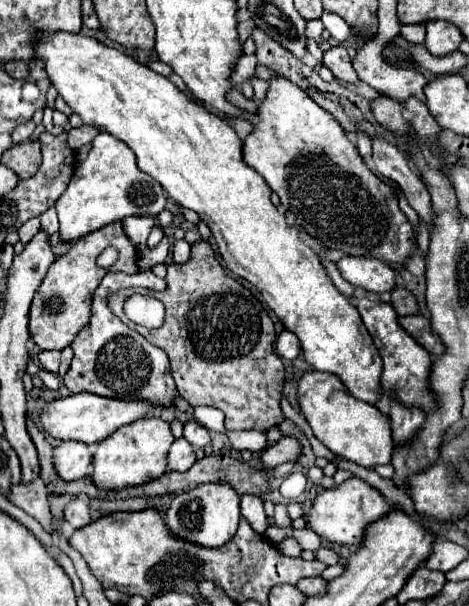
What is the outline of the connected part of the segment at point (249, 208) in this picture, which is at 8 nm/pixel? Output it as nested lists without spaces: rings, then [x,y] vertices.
[[[55,33],[53,37],[41,37],[35,45],[35,53],[43,59],[51,85],[69,103],[73,113],[81,115],[87,125],[93,125],[131,147],[137,157],[137,167],[159,181],[171,199],[193,209],[209,225],[227,269],[259,289],[265,303],[283,321],[285,329],[299,337],[305,361],[317,371],[337,375],[355,399],[377,405],[381,397],[383,361],[357,307],[335,289],[319,257],[299,237],[299,231],[287,225],[285,215],[281,215],[271,203],[269,185],[243,161],[243,141],[237,137],[235,129],[223,117],[213,115],[199,101],[187,97],[167,77],[97,39],[75,33]]]

